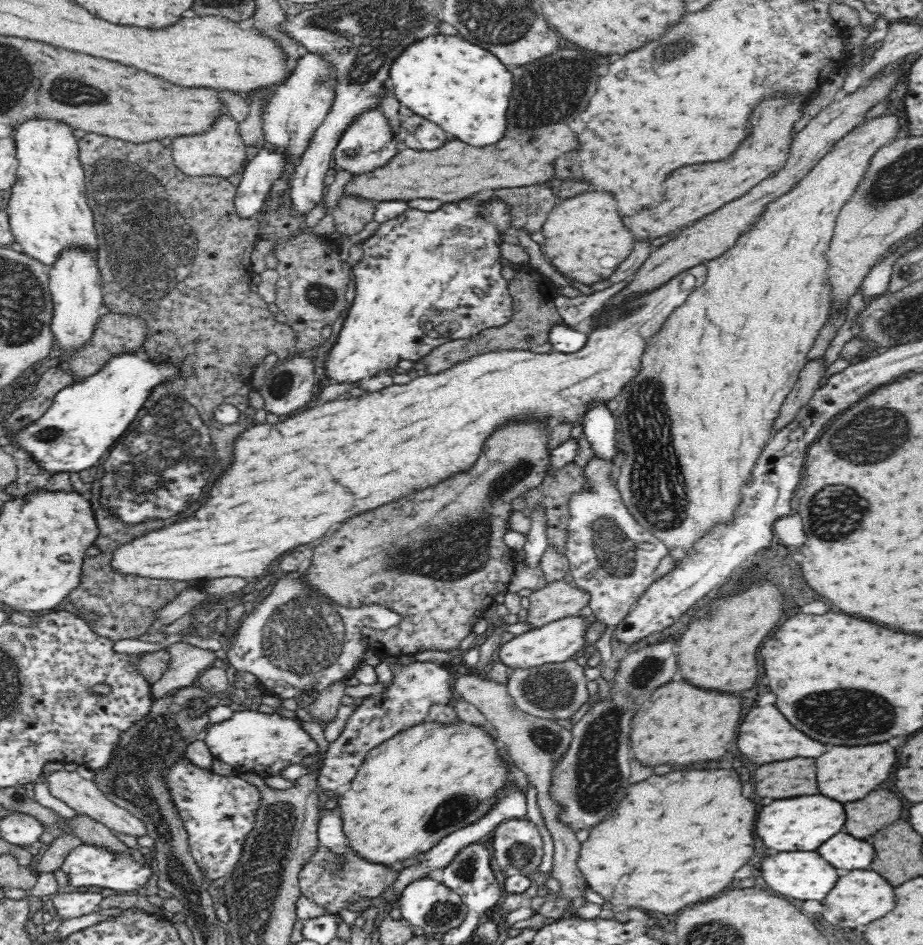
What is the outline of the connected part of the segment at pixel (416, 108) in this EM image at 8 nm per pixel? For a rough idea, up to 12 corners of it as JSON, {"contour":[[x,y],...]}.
{"contour":[[462,38],[410,44],[404,112],[476,148],[508,132],[509,68]]}

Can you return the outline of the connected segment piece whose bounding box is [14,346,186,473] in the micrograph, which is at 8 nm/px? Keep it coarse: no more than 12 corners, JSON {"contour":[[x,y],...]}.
{"contour":[[142,346],[63,388],[14,441],[48,471],[96,467],[158,387]]}

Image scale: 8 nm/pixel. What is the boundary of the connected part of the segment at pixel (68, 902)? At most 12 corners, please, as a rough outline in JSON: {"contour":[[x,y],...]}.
{"contour":[[66,892],[52,902],[58,917],[93,914],[103,892]]}

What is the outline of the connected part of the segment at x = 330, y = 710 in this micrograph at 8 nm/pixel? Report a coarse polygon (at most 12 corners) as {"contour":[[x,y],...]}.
{"contour":[[332,681],[306,701],[306,710],[325,726],[335,720],[345,687]]}

